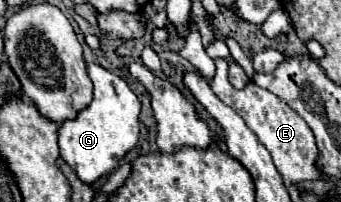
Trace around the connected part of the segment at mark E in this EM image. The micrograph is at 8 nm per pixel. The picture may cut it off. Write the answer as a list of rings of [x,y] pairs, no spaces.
[[[216,58],[216,76],[210,82],[212,90],[216,92],[216,96],[230,108],[234,108],[246,122],[246,126],[258,136],[258,140],[266,146],[266,150],[270,152],[276,170],[280,172],[282,180],[286,186],[292,186],[296,182],[302,180],[318,180],[320,172],[316,172],[316,142],[314,142],[314,134],[308,128],[308,124],[284,102],[280,100],[276,94],[256,86],[254,82],[250,82],[244,90],[236,90],[232,88],[232,84],[228,82],[228,64],[224,58]]]

